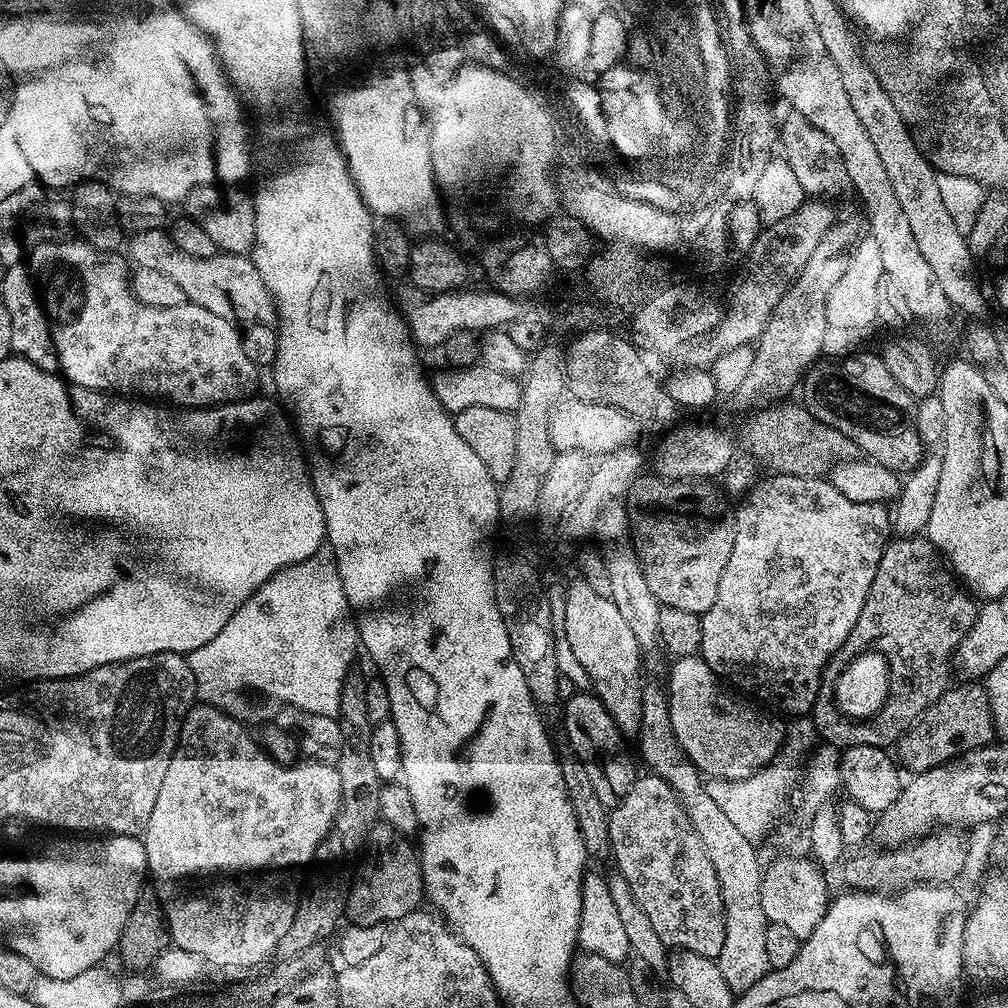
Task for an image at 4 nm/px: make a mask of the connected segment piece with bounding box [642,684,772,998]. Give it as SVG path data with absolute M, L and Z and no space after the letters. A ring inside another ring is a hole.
M646 684L643 687L643 700L646 704L646 726L643 730L642 762L652 771L649 772L651 779L656 780L674 798L683 821L694 834L694 842L698 842L698 850L702 850L702 858L706 858L712 880L716 883L720 941L710 959L725 995L731 998L742 994L750 986L754 986L758 978L772 971L766 935L770 917L762 899L762 888L760 892L760 876L756 873L758 857L752 853L750 846L746 846L746 842L742 842L738 830L734 830L734 826L730 826L730 822L722 818L722 810L718 810L713 793L704 789L695 766L682 752L672 730L674 722L668 698Z

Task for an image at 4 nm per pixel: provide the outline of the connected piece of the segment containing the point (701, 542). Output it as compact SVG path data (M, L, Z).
M625 492L622 511L635 569L644 591L657 601L703 614L714 598L718 598L726 562L730 562L730 554L734 554L740 533L740 520L736 514L730 514L730 506L727 510L706 514L700 510L674 508L664 500L654 500L652 494L650 498L642 496L641 500L635 500L632 492Z

